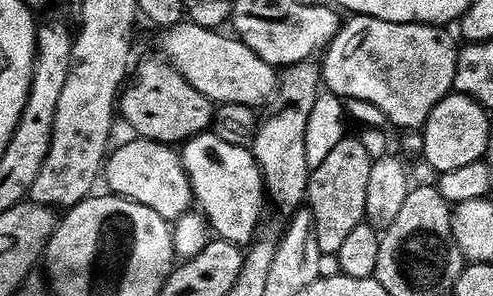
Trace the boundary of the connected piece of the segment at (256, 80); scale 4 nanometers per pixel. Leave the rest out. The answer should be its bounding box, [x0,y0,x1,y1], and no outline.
[160,19,279,105]

